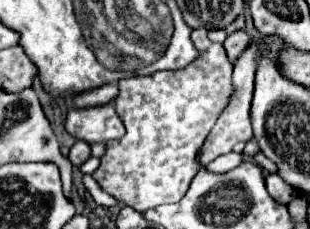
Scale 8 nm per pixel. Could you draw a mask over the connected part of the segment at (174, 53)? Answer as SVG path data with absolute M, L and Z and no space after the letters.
M174 20L174 36L170 40L168 50L158 62L142 68L140 75L151 75L162 70L180 70L188 66L194 58L196 58L196 48L190 40L190 26L186 26L184 20Z

